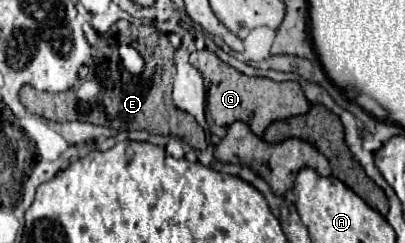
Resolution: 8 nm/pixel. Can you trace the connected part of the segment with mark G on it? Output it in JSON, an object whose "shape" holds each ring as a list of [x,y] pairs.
{"shape":[[[202,49],[190,55],[190,63],[204,75],[206,83],[206,121],[210,129],[216,127],[228,127],[234,121],[250,121],[252,119],[252,131],[262,137],[264,129],[278,119],[288,119],[294,115],[302,115],[310,109],[308,99],[304,97],[304,91],[298,81],[272,81],[266,77],[248,77],[240,73],[238,69],[226,65],[216,57],[216,53]]]}

